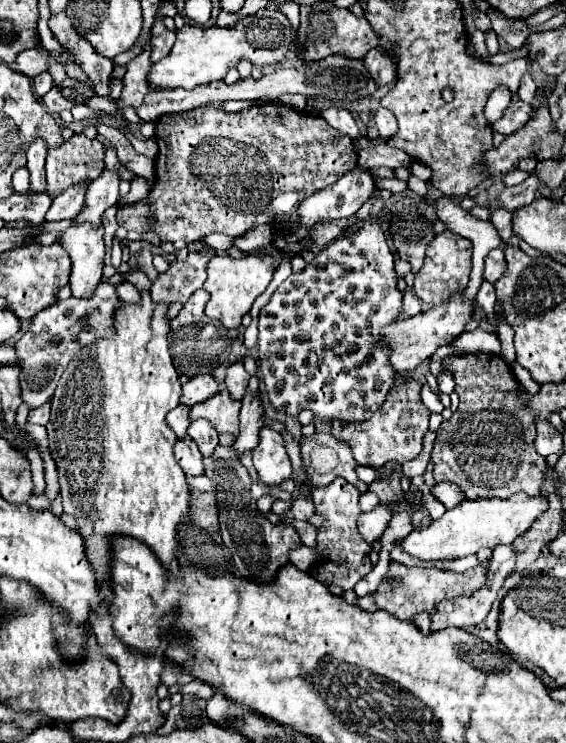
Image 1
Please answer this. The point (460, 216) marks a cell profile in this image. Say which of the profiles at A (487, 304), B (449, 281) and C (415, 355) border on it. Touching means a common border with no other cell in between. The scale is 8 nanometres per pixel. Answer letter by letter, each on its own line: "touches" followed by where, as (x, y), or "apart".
A: touches (478, 289)
B: touches (471, 254)
C: touches (465, 298)

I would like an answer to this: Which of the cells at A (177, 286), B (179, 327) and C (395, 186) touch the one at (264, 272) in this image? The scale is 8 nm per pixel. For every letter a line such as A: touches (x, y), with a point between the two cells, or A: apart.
A: touches (206, 271)
B: touches (210, 317)
C: apart

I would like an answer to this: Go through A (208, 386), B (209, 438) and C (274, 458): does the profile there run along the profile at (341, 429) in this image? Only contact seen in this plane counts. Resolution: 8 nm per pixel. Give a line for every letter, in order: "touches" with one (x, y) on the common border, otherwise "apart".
A: apart
B: apart
C: apart

